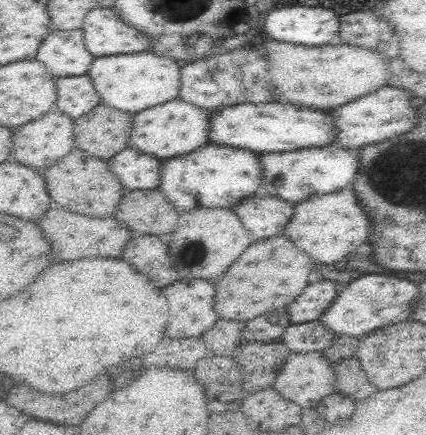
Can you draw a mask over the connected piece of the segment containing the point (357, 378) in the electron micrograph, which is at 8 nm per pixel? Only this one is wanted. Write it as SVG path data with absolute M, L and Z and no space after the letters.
M347 359L335 367L337 383L334 391L350 397L353 401L361 401L365 395L373 395L377 389L367 381L365 373L359 369L357 359Z

